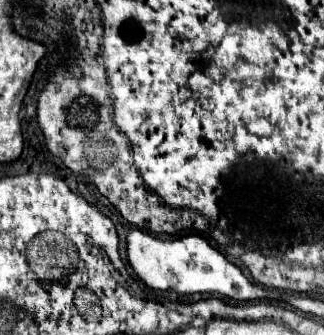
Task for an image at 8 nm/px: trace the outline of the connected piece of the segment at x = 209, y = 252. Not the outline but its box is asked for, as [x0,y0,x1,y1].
[128,230,280,302]

